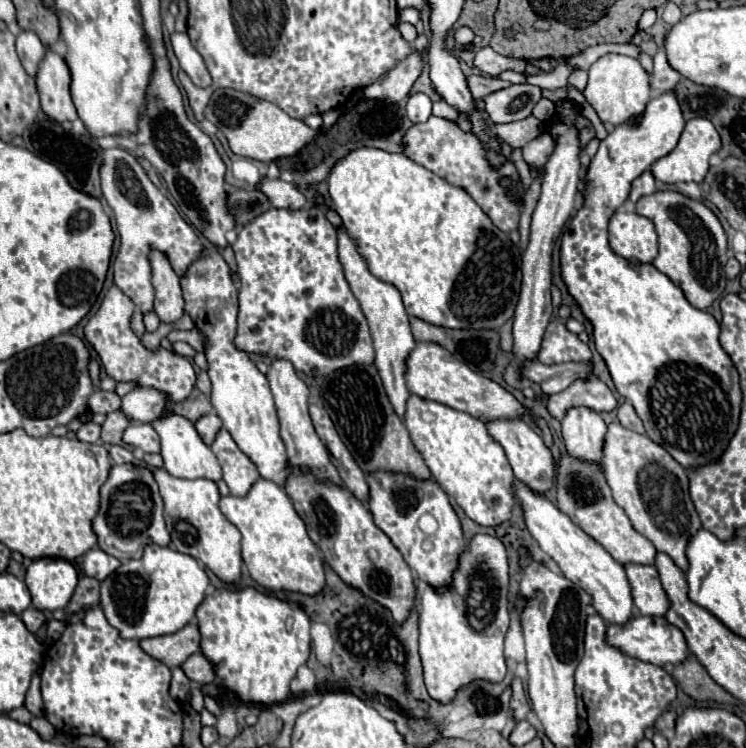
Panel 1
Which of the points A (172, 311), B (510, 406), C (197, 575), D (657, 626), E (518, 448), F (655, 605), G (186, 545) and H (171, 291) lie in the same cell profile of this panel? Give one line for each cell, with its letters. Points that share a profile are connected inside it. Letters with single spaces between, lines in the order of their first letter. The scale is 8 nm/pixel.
A H
B
C
D
E
F
G

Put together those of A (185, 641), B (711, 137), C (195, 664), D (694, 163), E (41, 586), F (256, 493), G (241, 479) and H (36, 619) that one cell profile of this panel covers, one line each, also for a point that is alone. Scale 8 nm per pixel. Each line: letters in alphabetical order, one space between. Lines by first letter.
A
B D
C
E
F
G
H

